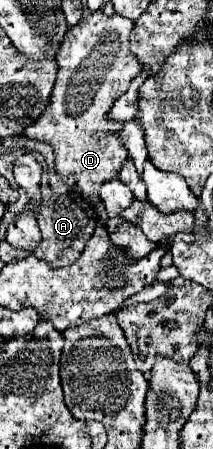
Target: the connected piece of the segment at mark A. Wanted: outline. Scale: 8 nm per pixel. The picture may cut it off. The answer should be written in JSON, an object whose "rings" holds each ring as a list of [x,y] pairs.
{"rings":[[[44,171],[42,175],[42,185],[40,185],[40,213],[36,215],[38,219],[38,227],[42,231],[42,243],[38,245],[38,249],[34,251],[34,255],[42,261],[46,261],[48,265],[52,265],[54,269],[60,267],[68,267],[72,265],[84,251],[88,239],[94,233],[94,227],[98,223],[96,217],[96,209],[92,205],[86,205],[86,201],[82,201],[80,193],[64,193],[64,195],[56,195],[50,187],[48,187],[48,175]]]}

